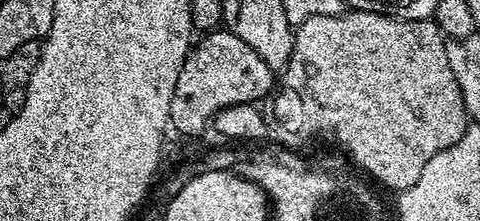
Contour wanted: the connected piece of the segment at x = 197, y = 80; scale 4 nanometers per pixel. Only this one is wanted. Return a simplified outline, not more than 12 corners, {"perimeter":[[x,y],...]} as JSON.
{"perimeter":[[235,32],[186,56],[170,124],[200,135],[225,108],[262,102],[275,73]]}

